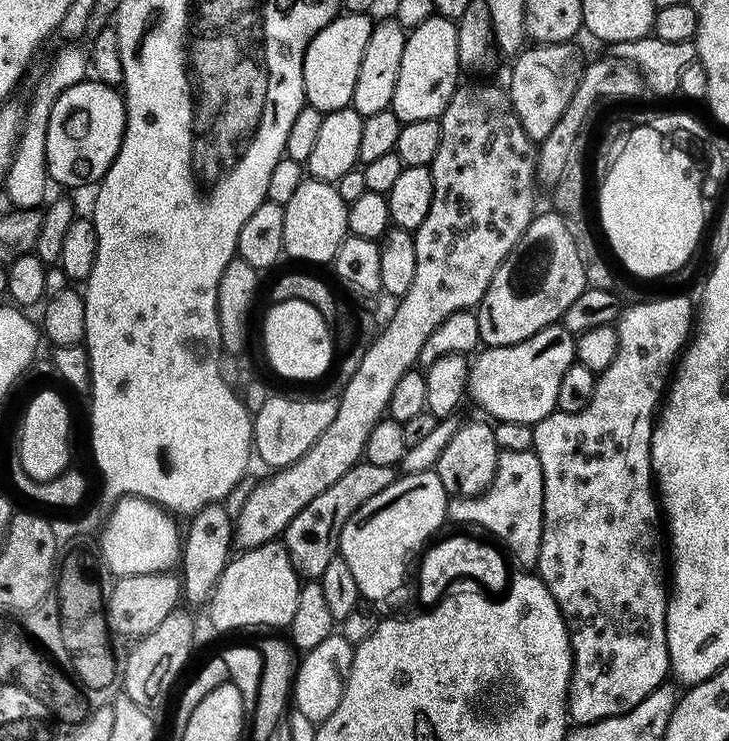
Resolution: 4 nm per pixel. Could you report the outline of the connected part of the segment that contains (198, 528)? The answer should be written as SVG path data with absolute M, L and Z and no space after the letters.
M223 503L207 504L187 521L188 533L186 530L182 536L182 596L192 604L204 606L209 603L212 591L234 552L234 516L224 507Z

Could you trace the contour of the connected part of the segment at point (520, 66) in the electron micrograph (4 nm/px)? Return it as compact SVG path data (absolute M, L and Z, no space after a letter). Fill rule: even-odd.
M575 43L538 44L525 47L515 57L512 77L506 83L506 91L512 98L512 105L522 122L522 130L534 142L541 142L553 130L555 123L562 117L567 103L574 95L580 76L586 65L585 58L580 57Z

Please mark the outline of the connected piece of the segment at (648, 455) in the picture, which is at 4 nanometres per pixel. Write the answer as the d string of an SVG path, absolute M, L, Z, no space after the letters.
M664 296L661 300L644 300L641 304L634 305L633 308L625 307L615 325L618 334L618 354L614 354L614 362L610 362L610 366L606 366L606 370L597 375L594 398L590 398L590 406L586 406L586 410L581 412L554 411L534 426L532 447L538 462L542 462L542 482L544 483L542 542L536 559L535 571L556 599L556 604L560 607L560 613L564 615L564 621L568 627L568 636L572 640L572 686L568 694L568 714L577 725L593 724L599 720L634 710L634 706L638 706L642 698L649 696L670 676L668 643L666 642L670 576L666 571L666 536L662 531L662 508L658 503L658 492L654 487L652 471L652 429L658 405L669 387L670 377L678 364L678 357L683 353L693 328L694 304L693 301L691 304L684 296Z

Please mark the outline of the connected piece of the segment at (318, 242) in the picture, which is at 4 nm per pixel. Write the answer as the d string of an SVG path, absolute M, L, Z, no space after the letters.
M306 178L285 204L283 242L290 257L308 262L333 261L344 237L348 234L348 207L333 183Z

